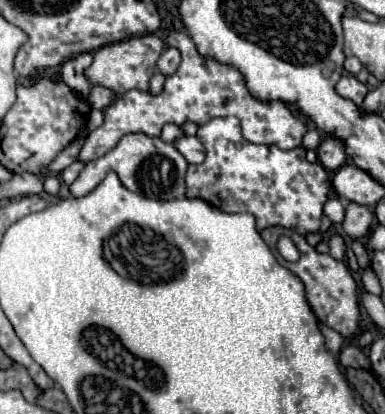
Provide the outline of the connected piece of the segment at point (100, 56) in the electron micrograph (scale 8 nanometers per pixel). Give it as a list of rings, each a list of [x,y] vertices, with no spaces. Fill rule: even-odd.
[[[156,34],[134,36],[130,40],[110,44],[110,46],[104,46],[94,52],[94,62],[90,64],[90,68],[86,68],[84,76],[88,78],[90,84],[100,84],[100,86],[112,90],[114,94],[124,94],[132,88],[146,92],[162,50],[164,50],[164,42]]]

